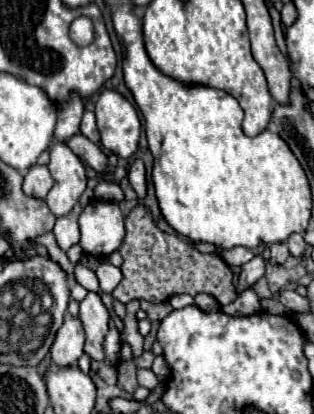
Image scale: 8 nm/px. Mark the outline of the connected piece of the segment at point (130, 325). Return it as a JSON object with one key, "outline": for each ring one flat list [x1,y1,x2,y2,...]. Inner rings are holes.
{"outline":[[132,301,126,305,128,313,126,313,126,319,124,319,124,333,122,333,122,341,130,343,132,347,132,355,134,358,138,358,142,355,142,335,138,331,138,319,136,318,136,313,140,309,138,301]]}

